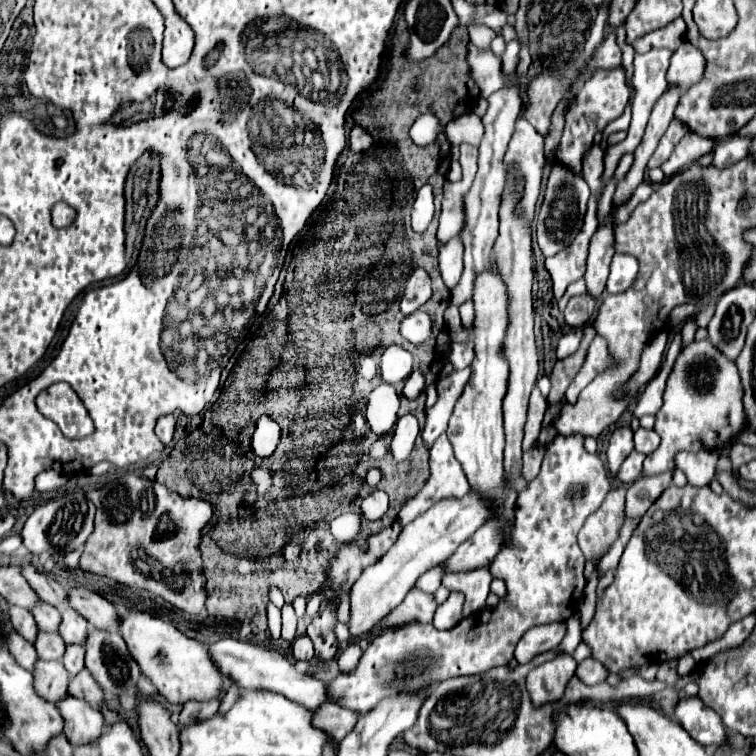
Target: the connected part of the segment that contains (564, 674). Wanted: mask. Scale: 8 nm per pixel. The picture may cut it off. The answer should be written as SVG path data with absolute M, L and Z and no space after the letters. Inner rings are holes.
M556 654L556 658L544 662L534 668L526 678L526 688L534 706L542 706L546 702L556 702L562 698L568 680L576 672L576 662L570 654Z

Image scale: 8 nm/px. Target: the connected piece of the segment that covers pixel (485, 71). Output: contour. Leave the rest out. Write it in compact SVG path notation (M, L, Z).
M472 44L472 54L468 54L466 62L470 66L470 74L480 90L481 97L489 97L502 87L502 64L492 50L482 50Z

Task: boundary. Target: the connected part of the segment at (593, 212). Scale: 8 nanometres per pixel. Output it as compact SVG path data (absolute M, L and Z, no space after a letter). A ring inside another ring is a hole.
M600 194L590 196L584 226L582 226L580 234L576 236L576 240L566 250L558 252L556 256L546 258L546 270L550 272L552 290L554 290L556 300L560 300L564 296L566 288L572 282L584 278L586 258L588 258L588 244L590 244L592 234L598 228L598 200L600 200Z

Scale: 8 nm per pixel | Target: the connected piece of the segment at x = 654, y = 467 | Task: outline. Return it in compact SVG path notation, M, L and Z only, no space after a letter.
M708 340L688 344L676 358L664 390L664 404L656 414L654 430L660 434L660 446L646 456L644 474L660 474L674 470L674 454L680 450L712 450L724 446L744 428L746 416L742 408L742 386L736 364L726 360Z

